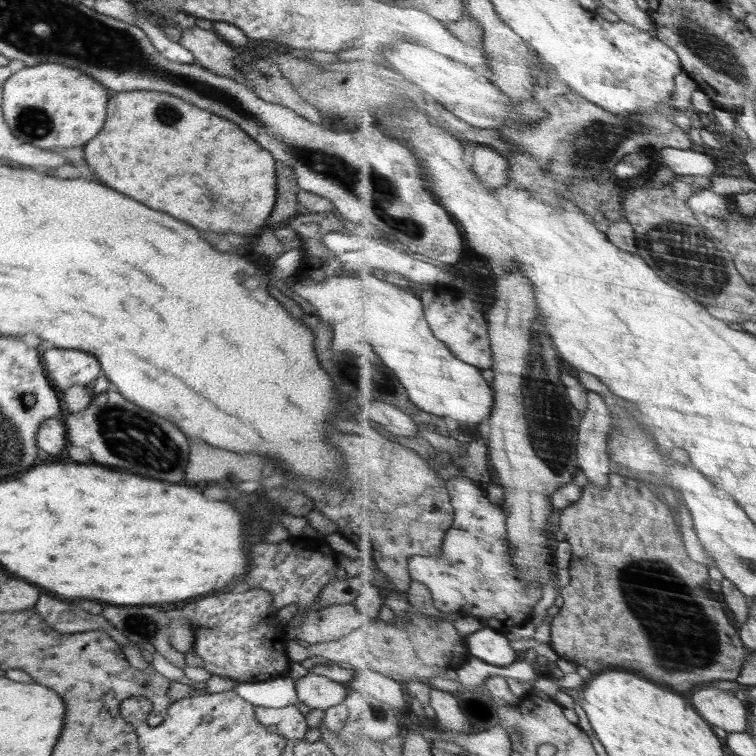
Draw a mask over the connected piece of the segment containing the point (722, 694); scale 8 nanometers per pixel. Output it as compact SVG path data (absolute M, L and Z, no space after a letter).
M712 684L703 685L695 690L693 704L706 720L728 733L748 731L750 714L746 703L730 691Z

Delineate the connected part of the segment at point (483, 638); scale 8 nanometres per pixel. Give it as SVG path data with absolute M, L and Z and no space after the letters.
M485 627L468 638L474 657L496 666L508 666L516 663L518 652L514 650L506 633L495 628Z

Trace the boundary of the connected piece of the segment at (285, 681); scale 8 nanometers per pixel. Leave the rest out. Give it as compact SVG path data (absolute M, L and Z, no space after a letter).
M285 676L267 681L237 683L234 691L246 702L264 708L284 708L299 703L295 680Z

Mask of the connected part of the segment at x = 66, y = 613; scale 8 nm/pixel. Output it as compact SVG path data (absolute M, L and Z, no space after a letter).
M40 596L36 602L34 610L50 624L50 628L62 634L72 634L76 632L86 632L86 630L104 630L110 636L118 636L118 644L126 644L128 640L102 616L84 612L82 608L56 600L52 596Z

